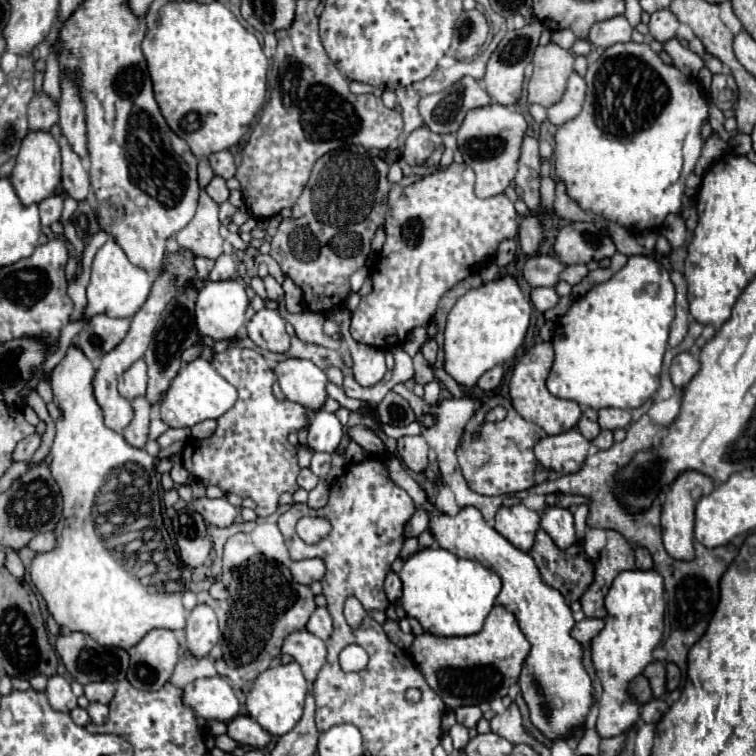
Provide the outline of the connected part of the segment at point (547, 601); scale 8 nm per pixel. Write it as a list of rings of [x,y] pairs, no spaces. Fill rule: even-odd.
[[[387,458],[387,470],[391,474],[391,480],[397,486],[405,488],[405,492],[413,498],[415,506],[429,512],[429,530],[433,532],[441,548],[461,558],[475,560],[503,578],[503,590],[497,596],[497,602],[515,614],[521,632],[531,644],[531,652],[527,654],[519,676],[519,688],[529,708],[529,718],[533,726],[551,742],[571,738],[571,734],[585,724],[593,706],[593,696],[591,678],[583,666],[583,648],[575,638],[571,638],[571,628],[575,626],[575,620],[563,594],[555,588],[549,588],[541,580],[539,570],[535,570],[533,558],[527,552],[517,550],[497,530],[489,528],[477,508],[463,508],[457,516],[437,514],[425,492],[407,474],[397,458]],[[549,696],[561,700],[561,704],[551,704]]]

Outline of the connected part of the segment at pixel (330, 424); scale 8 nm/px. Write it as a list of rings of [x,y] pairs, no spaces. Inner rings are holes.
[[[317,412],[311,426],[309,426],[309,448],[313,452],[335,452],[335,448],[339,446],[343,436],[343,426],[339,424],[337,416],[331,412]]]

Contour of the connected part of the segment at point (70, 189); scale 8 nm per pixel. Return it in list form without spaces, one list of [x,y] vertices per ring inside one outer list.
[[[65,136],[59,138],[59,146],[61,146],[61,158],[63,158],[63,166],[61,166],[63,188],[67,190],[67,194],[71,198],[85,200],[91,184],[89,184],[89,174],[83,166],[83,160],[73,152],[73,148]]]

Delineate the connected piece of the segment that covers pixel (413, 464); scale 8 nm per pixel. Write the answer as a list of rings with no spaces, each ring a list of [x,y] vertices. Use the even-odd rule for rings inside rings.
[[[403,436],[397,440],[397,452],[403,464],[413,472],[423,472],[429,464],[427,452],[429,444],[423,436]]]

